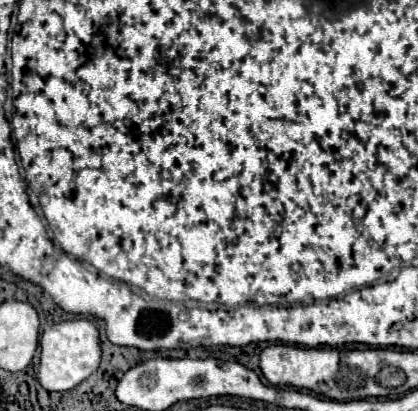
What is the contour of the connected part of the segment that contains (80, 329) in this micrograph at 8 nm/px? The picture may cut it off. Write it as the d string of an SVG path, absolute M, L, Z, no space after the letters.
M77 318L65 320L41 334L41 364L39 364L39 382L45 390L67 392L73 390L79 382L83 382L89 374L99 368L101 362L101 344L99 344L99 328L95 322Z

